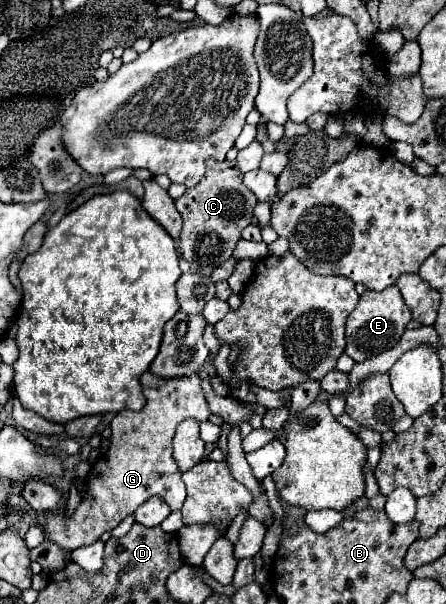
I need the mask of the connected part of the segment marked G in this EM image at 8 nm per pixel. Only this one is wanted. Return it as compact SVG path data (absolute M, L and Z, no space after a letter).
M145 371L139 381L147 403L141 411L121 411L113 417L111 447L103 459L105 463L99 459L91 469L83 501L75 515L69 519L63 513L47 513L37 517L37 523L47 529L47 539L55 541L65 551L75 551L95 543L103 531L115 529L153 495L161 495L173 511L177 511L185 501L185 485L173 459L173 435L179 427L179 421L189 417L197 421L209 419L211 411L207 409L207 399L203 397L201 379L199 375L183 379L161 379L151 371Z

